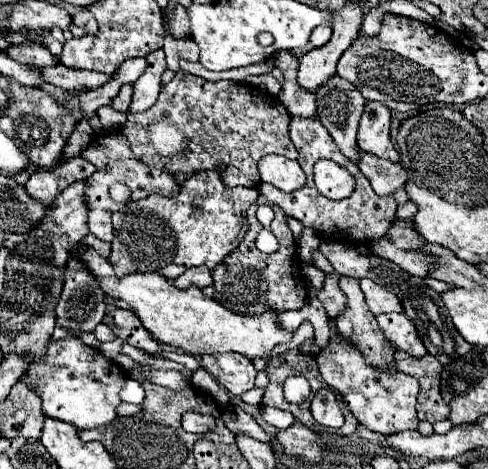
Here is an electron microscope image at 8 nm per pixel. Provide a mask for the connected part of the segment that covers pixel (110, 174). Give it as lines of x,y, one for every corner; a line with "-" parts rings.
119,132
95,134
95,138
81,152
81,156
97,166
97,172
89,178
89,188
87,188
89,230
91,230
91,234
95,234
103,242
111,242
113,240
113,226
111,226
109,218
113,216
113,212
121,210
121,204
113,202
111,196
109,196
111,184
115,184
115,182
127,184
129,190
131,190
131,200
141,200
141,198
147,198
149,194
161,194
161,196
169,196
169,198
179,194
179,184
175,182
173,174
169,174
165,170
159,170
159,168
153,168
153,166
147,166
145,162
137,160
131,154
129,140
123,134
119,134

